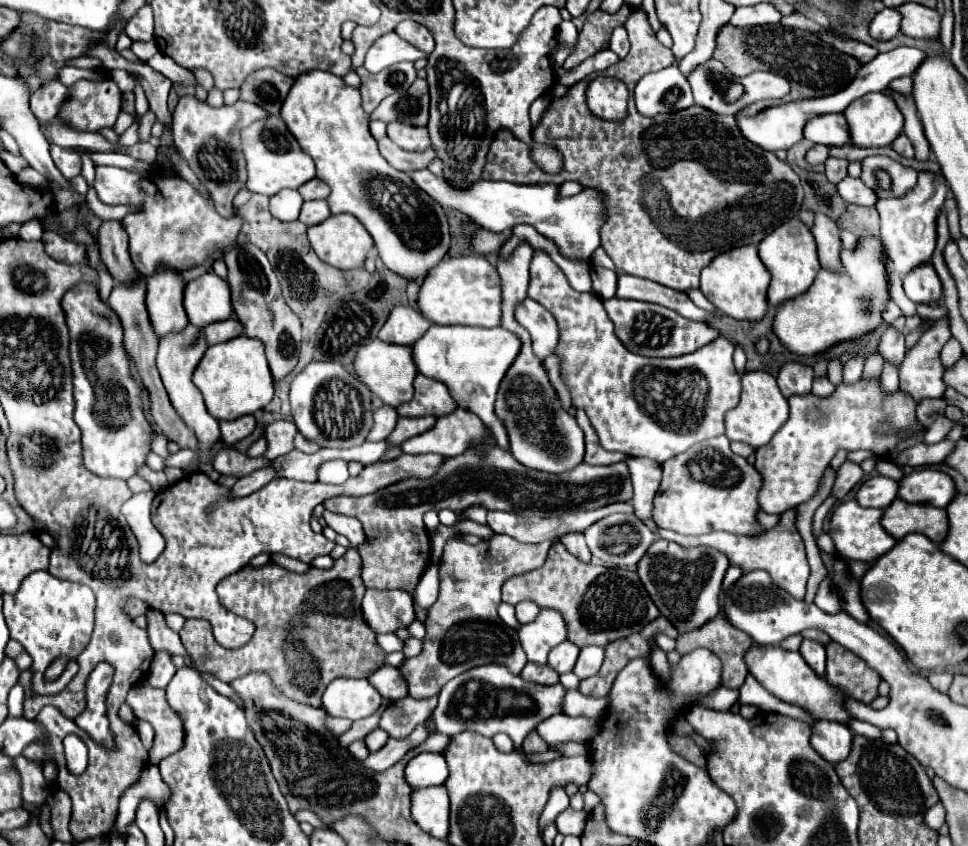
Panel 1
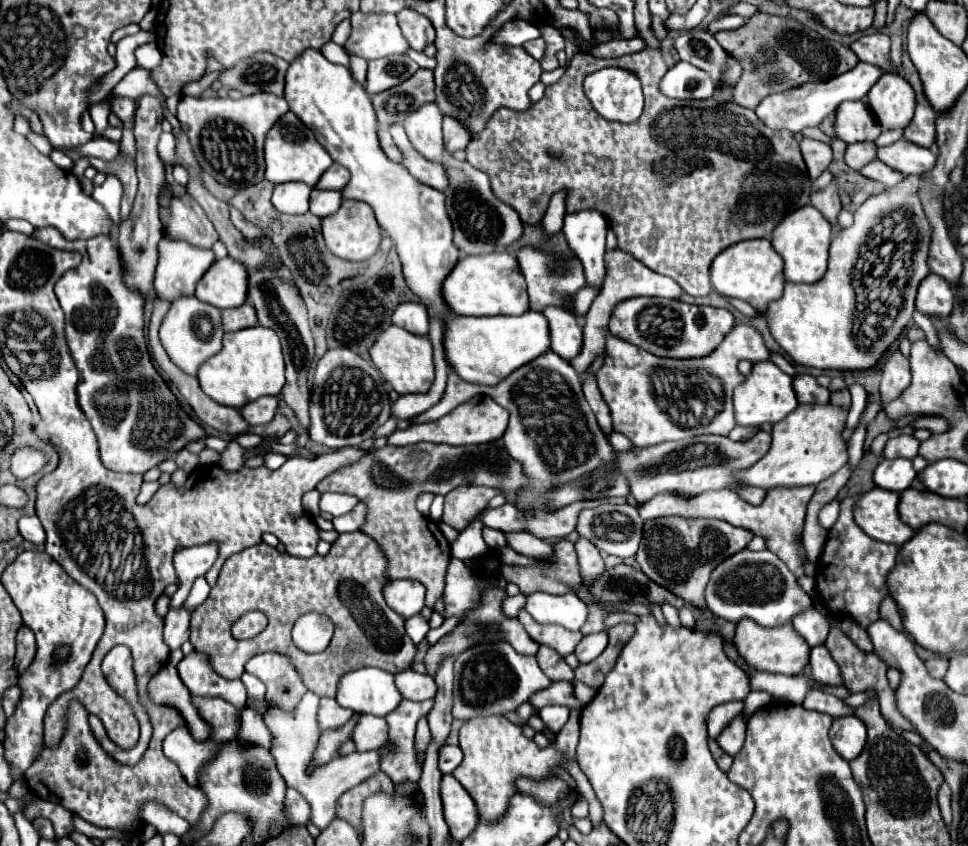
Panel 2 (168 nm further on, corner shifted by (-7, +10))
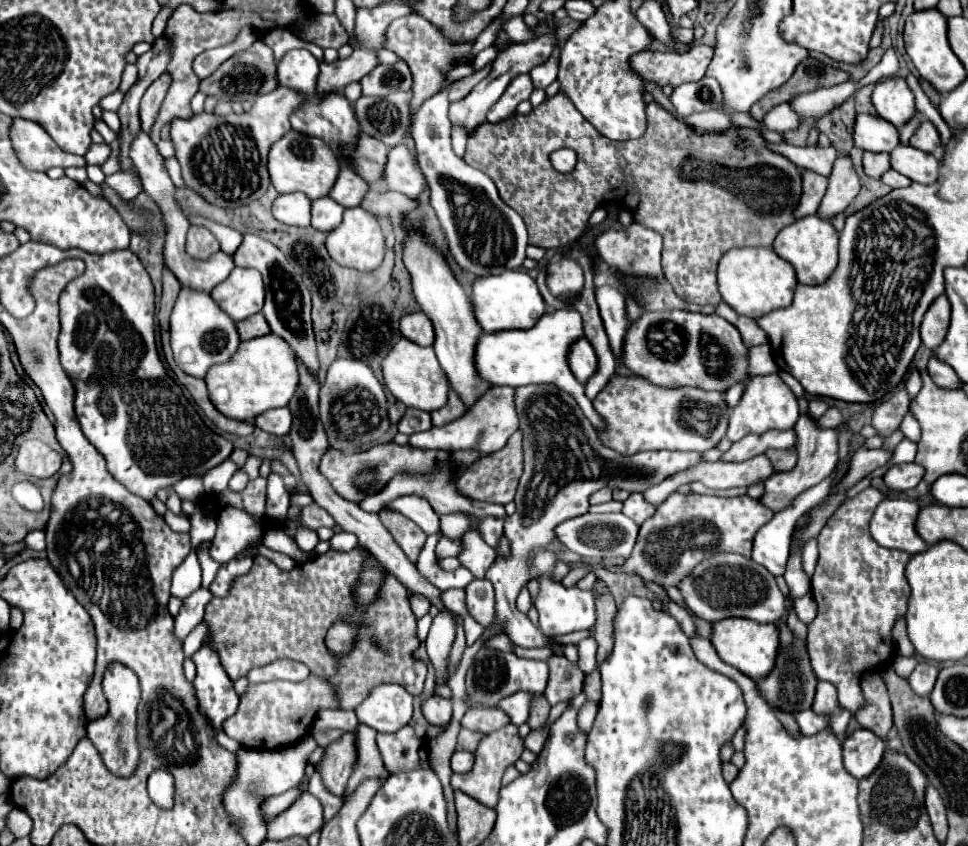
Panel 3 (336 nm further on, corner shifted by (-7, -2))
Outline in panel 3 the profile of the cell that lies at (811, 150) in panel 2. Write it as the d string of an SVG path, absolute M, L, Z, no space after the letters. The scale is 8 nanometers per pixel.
M802 170L802 180L804 180L804 192L796 208L796 218L816 214L820 200L826 194L826 186L828 186L828 178L816 174L814 170Z

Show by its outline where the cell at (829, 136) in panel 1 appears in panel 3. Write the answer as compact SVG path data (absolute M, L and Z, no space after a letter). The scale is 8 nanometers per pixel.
M858 114L854 124L854 146L868 152L890 152L898 146L898 130L884 118Z

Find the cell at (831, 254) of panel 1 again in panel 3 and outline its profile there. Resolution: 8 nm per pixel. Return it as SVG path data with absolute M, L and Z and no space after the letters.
M842 156L834 162L834 170L828 180L830 180L828 190L816 212L818 218L822 218L822 220L830 220L832 216L846 210L846 206L856 198L856 194L860 190L860 180L858 180L848 156Z

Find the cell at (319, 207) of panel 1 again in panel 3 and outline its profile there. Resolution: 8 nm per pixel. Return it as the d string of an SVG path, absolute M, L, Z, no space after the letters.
M328 196L314 200L312 202L312 226L316 230L330 232L342 222L342 212L344 212L344 206L340 206Z

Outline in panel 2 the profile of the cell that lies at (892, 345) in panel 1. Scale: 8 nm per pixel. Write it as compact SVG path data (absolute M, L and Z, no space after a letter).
M894 352L884 368L882 368L882 382L880 382L880 400L882 402L890 402L894 398L898 398L902 394L902 390L908 388L910 382L910 366L908 360L900 354Z

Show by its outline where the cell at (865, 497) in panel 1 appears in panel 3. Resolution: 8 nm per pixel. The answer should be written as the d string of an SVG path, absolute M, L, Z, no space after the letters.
M910 462L910 464L896 464L884 474L884 484L890 490L896 492L906 492L910 488L916 488L916 484L922 480L924 468Z

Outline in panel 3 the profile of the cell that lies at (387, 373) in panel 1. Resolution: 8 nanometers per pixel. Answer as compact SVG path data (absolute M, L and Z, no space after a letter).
M400 338L388 352L388 356L382 360L382 372L384 372L384 384L390 390L390 394L396 400L404 402L408 408L434 412L442 408L448 400L448 378L440 368L432 348L424 348L410 342L408 338Z

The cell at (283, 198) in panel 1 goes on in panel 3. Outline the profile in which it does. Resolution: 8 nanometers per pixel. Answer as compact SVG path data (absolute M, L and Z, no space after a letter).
M300 192L280 194L272 204L272 214L282 224L308 226L310 224L310 200Z

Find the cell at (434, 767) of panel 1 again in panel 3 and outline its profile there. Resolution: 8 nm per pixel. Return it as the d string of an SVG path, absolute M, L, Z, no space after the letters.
M454 752L450 758L450 768L456 774L464 774L472 768L472 762L474 762L472 752Z

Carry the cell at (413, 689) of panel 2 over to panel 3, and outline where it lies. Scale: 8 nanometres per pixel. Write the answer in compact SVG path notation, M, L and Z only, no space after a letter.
M430 696L430 698L426 698L424 704L422 704L422 714L424 714L424 718L426 718L430 724L442 726L442 724L448 724L450 718L452 718L452 704L450 704L450 700L446 700L446 698Z

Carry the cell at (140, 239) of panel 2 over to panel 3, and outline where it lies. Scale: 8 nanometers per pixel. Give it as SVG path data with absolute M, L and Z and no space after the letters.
M162 74L162 76L146 90L146 94L142 96L142 102L140 102L140 120L142 120L142 132L146 132L146 134L150 134L152 124L156 122L158 108L160 108L162 100L164 100L168 82L170 82L168 74Z

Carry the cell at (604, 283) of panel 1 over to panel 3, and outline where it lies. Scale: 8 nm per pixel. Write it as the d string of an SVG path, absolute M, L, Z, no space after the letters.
M556 310L550 314L544 314L536 326L528 330L500 330L496 334L480 334L474 350L474 364L478 370L478 376L490 384L490 388L496 386L524 386L524 384L556 384L562 386L562 390L568 390L574 394L576 402L580 404L586 418L592 422L594 430L604 432L604 418L594 410L592 402L584 396L584 386L572 376L566 354L570 344L582 336L582 318L576 310Z

